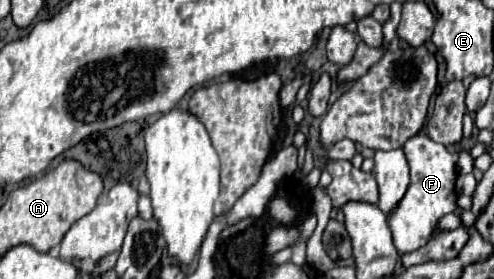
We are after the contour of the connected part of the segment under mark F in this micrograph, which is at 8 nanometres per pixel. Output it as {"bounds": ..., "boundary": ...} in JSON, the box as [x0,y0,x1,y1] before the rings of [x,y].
{"bounds":[389,134,457,254],"boundary":[[[417,134],[411,140],[407,140],[407,144],[403,146],[405,158],[409,162],[409,170],[411,170],[411,184],[407,188],[407,194],[403,196],[403,200],[399,202],[399,208],[395,208],[395,212],[389,216],[389,228],[393,234],[393,244],[397,248],[399,254],[409,254],[417,248],[421,248],[423,244],[427,244],[427,240],[431,238],[437,220],[449,212],[453,212],[457,208],[455,200],[455,178],[457,178],[457,166],[453,160],[453,154],[443,146],[433,142],[429,136],[425,134]]]}

